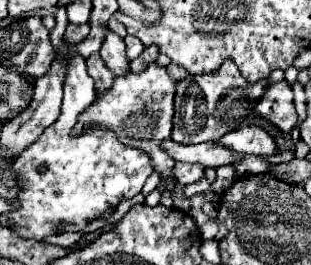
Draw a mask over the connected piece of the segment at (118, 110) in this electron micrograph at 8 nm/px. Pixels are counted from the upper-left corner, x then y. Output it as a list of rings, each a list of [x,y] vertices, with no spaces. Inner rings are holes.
[[[151,63],[143,73],[127,73],[123,77],[115,77],[113,87],[95,99],[95,103],[79,117],[79,123],[75,125],[75,129],[77,129],[77,133],[81,133],[83,125],[95,123],[103,129],[113,129],[121,143],[149,153],[153,169],[167,183],[167,191],[173,197],[173,207],[187,213],[191,208],[190,198],[179,194],[175,189],[177,181],[171,171],[175,161],[159,147],[163,139],[171,137],[175,91],[177,91],[177,81],[167,73],[167,69],[157,63]]]

